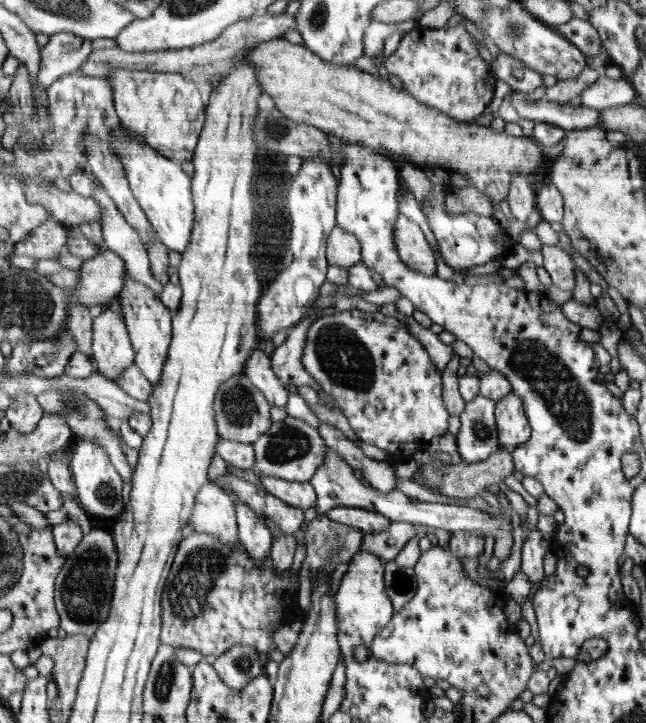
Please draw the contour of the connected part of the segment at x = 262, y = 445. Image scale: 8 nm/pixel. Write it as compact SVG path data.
M289 415L282 422L273 423L270 431L254 442L253 448L256 463L254 469L257 474L290 482L306 482L312 479L320 466L323 466L327 453L326 442L319 436L319 430Z

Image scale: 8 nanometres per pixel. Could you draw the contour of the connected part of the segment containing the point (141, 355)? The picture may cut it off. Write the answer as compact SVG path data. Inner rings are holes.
M127 273L124 278L124 288L117 295L122 303L122 314L133 346L136 367L144 377L154 386L160 383L165 370L164 362L168 359L168 348L172 341L172 320L174 316L170 309L156 296L154 290L146 288L144 282L132 280Z

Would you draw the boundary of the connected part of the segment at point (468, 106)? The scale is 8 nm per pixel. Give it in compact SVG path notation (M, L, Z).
M463 22L438 30L415 27L405 34L396 52L383 65L389 74L400 78L403 88L417 101L457 121L474 122L476 114L486 114L486 108L494 96L496 78L490 66L480 58L478 48Z

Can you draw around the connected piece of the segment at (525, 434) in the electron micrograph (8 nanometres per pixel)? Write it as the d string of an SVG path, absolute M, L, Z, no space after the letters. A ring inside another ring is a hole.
M508 394L496 403L495 424L498 426L499 449L512 453L531 439L526 410L522 398Z

